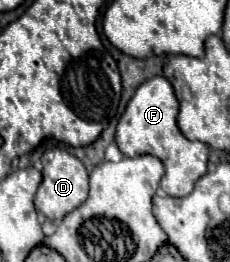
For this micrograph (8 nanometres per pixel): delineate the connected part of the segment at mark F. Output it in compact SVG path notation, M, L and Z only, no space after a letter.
M154 76L146 80L144 84L138 86L136 94L126 106L124 116L118 122L116 128L116 144L124 156L142 156L142 154L152 154L162 160L166 174L164 180L160 182L160 188L174 198L188 196L192 192L196 180L204 176L206 166L208 166L208 156L210 150L202 142L190 142L178 128L176 124L178 116L178 100L174 94L172 84L164 76Z

